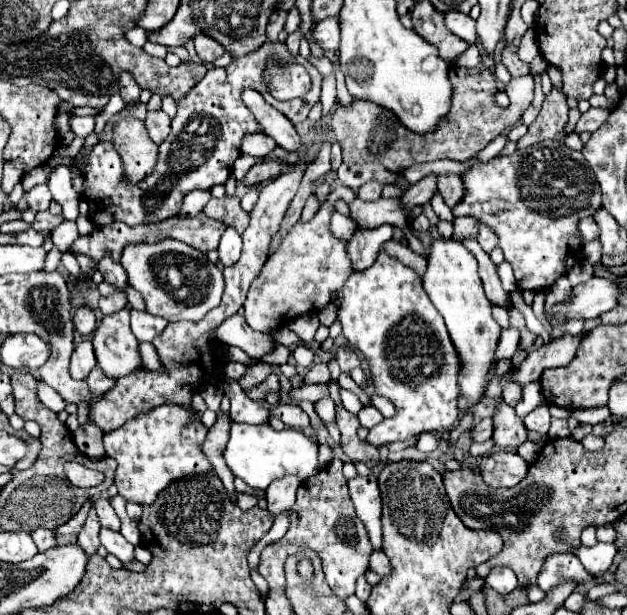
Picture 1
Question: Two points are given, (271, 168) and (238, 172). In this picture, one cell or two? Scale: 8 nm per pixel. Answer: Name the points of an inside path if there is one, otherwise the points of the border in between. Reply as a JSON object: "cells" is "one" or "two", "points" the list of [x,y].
{"cells":"two","points":[[241,181],[243,176],[255,164],[264,162],[267,158]]}

